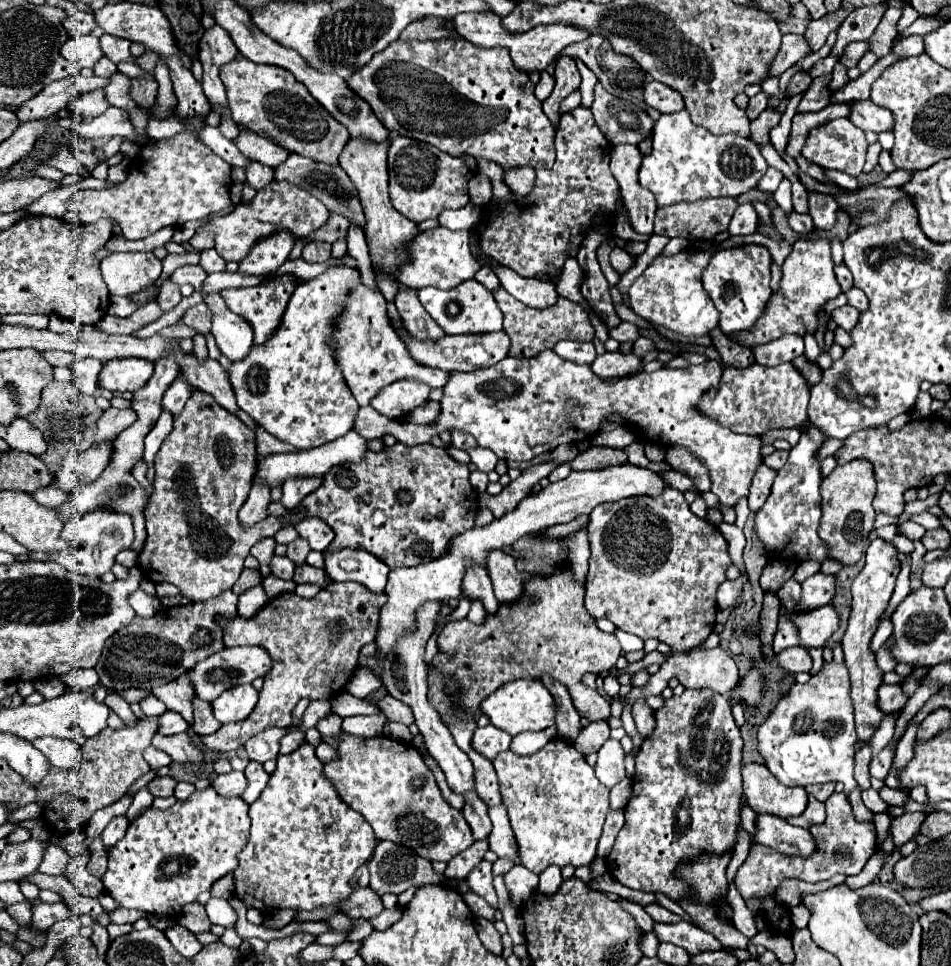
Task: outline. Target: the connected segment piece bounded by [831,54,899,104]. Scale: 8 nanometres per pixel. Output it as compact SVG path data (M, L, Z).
M887 54L885 58L877 60L865 74L861 74L857 80L849 82L847 86L843 86L841 90L837 90L833 96L831 96L831 102L851 102L851 100L865 100L869 98L869 92L871 92L871 84L881 76L881 72L891 66L893 62L897 62L899 58L895 54Z

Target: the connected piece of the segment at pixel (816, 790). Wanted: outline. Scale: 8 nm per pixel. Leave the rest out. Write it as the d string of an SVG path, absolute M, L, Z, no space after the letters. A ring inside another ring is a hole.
M813 784L811 788L805 788L811 796L815 796L817 800L821 800L821 802L825 802L831 794L833 794L833 790L835 790L835 784Z

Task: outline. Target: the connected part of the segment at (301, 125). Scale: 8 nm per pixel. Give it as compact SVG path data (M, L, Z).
M237 56L221 68L221 80L227 88L229 108L237 124L271 138L289 152L307 156L315 162L339 166L339 152L343 152L349 140L347 128L333 120L333 116L329 116L329 112L295 80L295 76L291 76L291 72Z

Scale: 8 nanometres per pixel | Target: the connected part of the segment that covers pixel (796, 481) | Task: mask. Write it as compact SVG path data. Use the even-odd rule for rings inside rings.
M807 424L801 432L801 440L797 446L791 448L789 460L777 472L775 484L763 508L755 514L755 532L763 544L763 554L773 560L815 560L825 562L829 558L829 548L819 538L819 524L821 524L821 458L819 450L825 444L827 436L815 428L815 424Z

